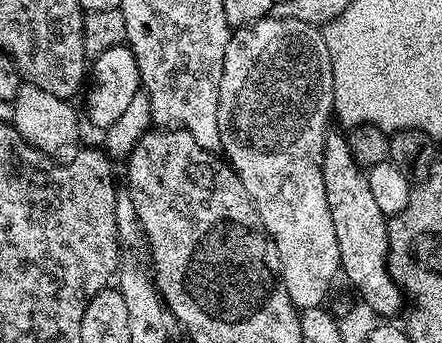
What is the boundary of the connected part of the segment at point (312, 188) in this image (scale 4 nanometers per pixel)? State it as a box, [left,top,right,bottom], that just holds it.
[219,18,341,311]

